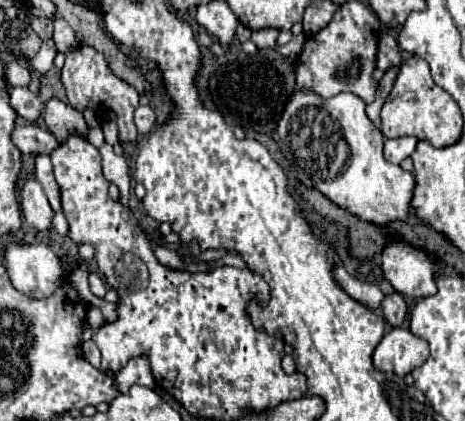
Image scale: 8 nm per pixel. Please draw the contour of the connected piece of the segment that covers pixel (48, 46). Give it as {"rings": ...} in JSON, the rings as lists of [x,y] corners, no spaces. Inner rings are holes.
{"rings":[[[47,39],[47,41],[43,41],[41,51],[33,59],[27,59],[27,65],[31,69],[35,69],[37,73],[47,73],[53,67],[56,55],[57,49],[55,49],[55,43],[51,39]]]}

